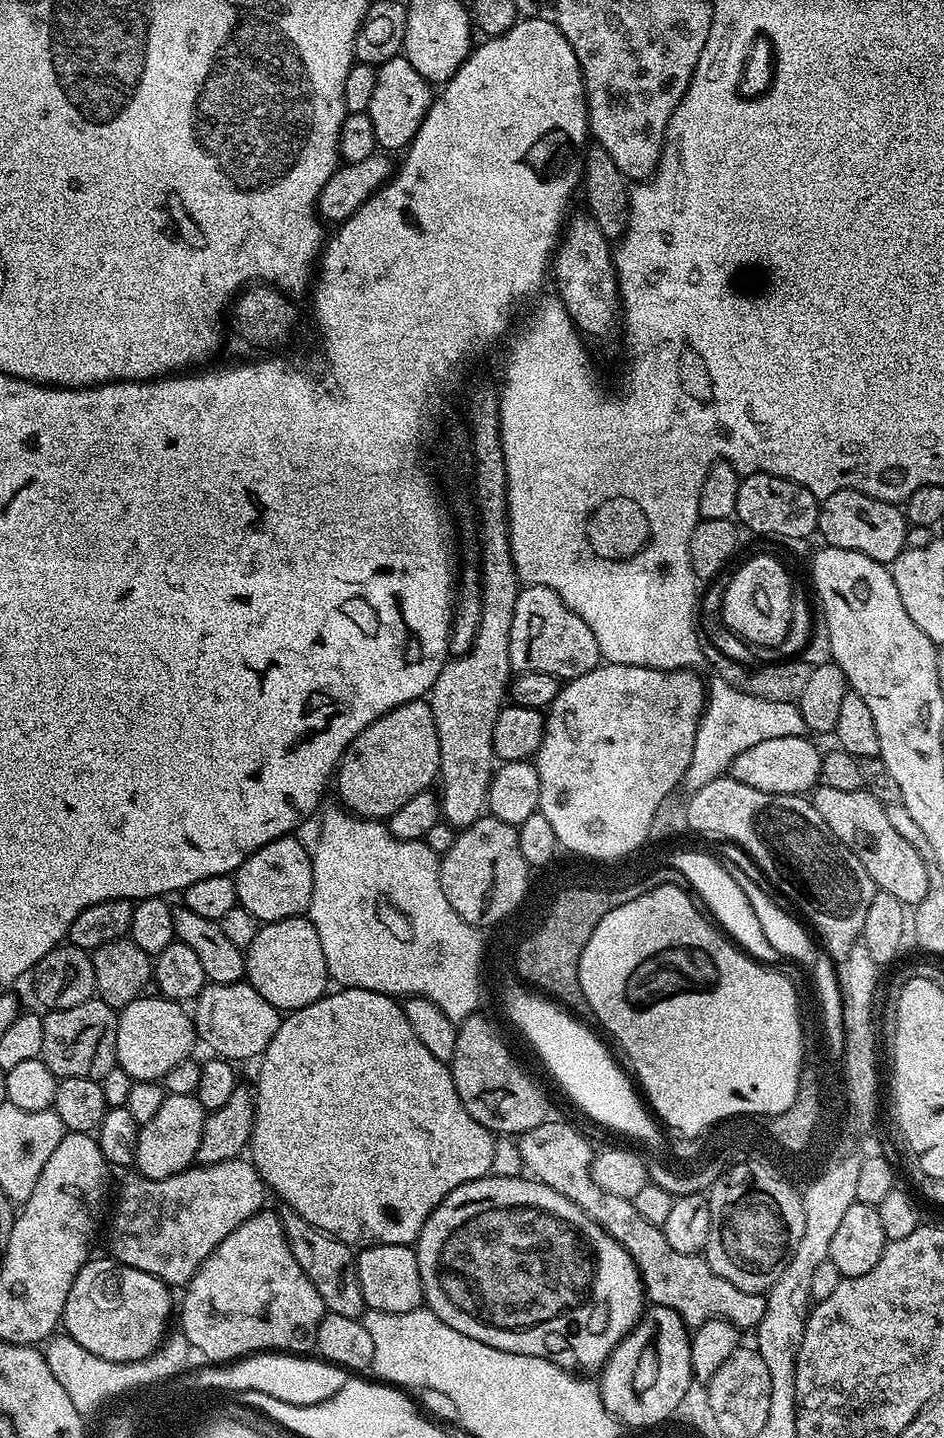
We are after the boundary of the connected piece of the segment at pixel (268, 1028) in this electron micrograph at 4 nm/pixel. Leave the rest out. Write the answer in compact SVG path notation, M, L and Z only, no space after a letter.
M241 982L239 984L210 984L196 995L194 1007L190 1015L196 1026L196 1035L201 1045L213 1048L217 1057L229 1062L236 1060L252 1060L264 1055L266 1046L270 1046L270 1038L278 1030L282 1013L279 1008L270 1006L258 990L254 990L251 984Z

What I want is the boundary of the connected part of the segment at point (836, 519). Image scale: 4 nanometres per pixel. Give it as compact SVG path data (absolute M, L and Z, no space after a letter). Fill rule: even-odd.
M853 488L838 490L823 497L820 506L818 536L819 539L824 539L823 543L827 547L854 550L885 566L891 565L892 560L904 551L909 527L908 518L899 503L879 500Z

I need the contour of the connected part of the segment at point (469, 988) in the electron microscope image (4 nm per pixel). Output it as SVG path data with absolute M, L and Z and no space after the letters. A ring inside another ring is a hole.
M335 806L320 820L320 841L316 844L316 852L311 853L312 873L314 874L314 886L312 897L307 910L307 917L318 930L318 942L322 942L322 954L326 954L326 966L328 975L337 985L346 988L365 988L381 992L393 998L407 998L409 996L421 996L434 1002L442 1014L455 1022L465 1020L473 1015L480 1004L482 988L476 983L476 959L485 949L485 937L480 937L481 929L474 925L468 925L459 914L446 902L446 894L442 894L440 885L440 862L437 853L430 850L430 846L423 840L399 840L390 834L387 823L378 820L366 820L363 816L355 815L343 807Z

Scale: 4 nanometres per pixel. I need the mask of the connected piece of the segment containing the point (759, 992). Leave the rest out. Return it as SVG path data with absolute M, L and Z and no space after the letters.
M642 893L633 901L626 902L616 909L610 910L598 922L589 941L581 952L578 964L578 978L586 1002L592 1007L592 1016L600 1019L605 1033L612 1033L624 1040L628 1052L632 1052L632 1060L636 1060L636 1068L640 1068L640 1076L644 1079L644 1088L652 1092L652 1100L656 1100L656 1108L672 1120L672 1130L677 1133L683 1128L698 1129L702 1122L716 1120L720 1114L727 1116L754 1115L776 1116L784 1112L795 1101L799 1090L801 1069L804 1064L802 1058L802 1034L804 1028L800 1025L800 1000L796 997L796 988L775 967L761 961L753 960L748 955L740 960L741 949L733 952L724 952L724 944L716 944L710 952L692 952L686 960L676 960L676 952L668 952L668 928L660 928L660 896Z

